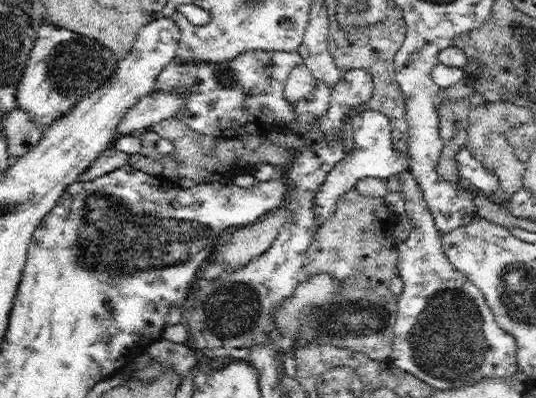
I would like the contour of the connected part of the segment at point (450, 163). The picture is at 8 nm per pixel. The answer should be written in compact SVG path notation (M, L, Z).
M458 130L457 134L454 134L450 141L443 147L440 161L437 165L437 172L448 182L452 184L458 184L460 190L463 186L465 188L470 188L466 182L462 179L459 174L458 164L457 164L457 153L462 149L466 148L468 136L467 130Z

